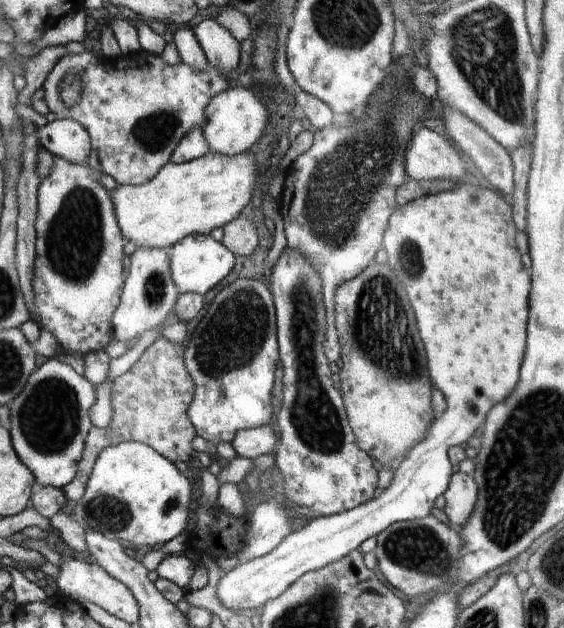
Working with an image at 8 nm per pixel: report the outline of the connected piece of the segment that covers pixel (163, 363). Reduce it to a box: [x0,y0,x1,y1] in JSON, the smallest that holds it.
[63,336,197,501]

